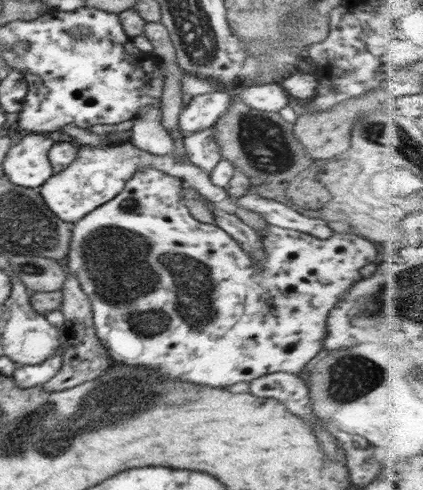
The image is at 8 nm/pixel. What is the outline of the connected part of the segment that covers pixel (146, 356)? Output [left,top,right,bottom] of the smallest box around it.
[65,168,377,388]

